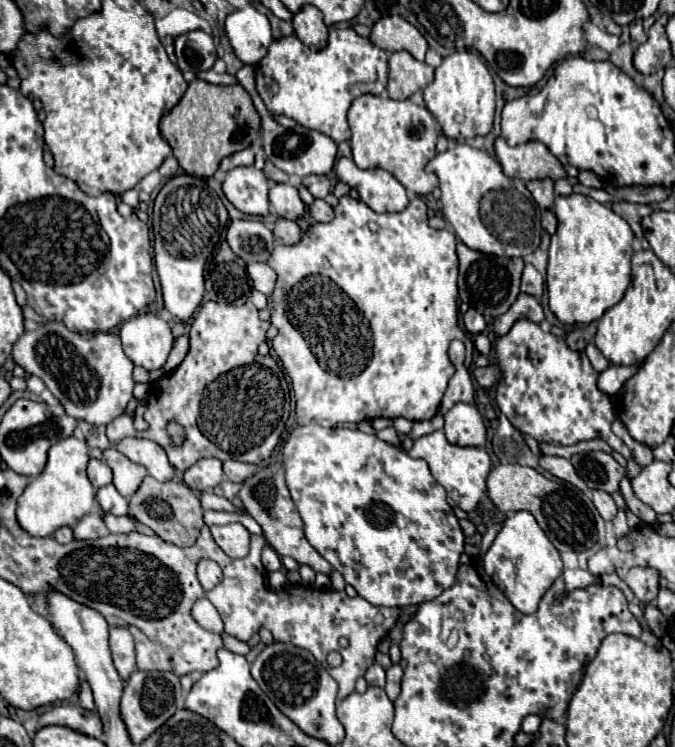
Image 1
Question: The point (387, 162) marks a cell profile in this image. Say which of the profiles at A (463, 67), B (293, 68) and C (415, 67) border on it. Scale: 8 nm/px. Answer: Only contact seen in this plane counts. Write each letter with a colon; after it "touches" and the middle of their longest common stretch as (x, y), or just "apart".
A: touches (433, 116)
B: touches (347, 117)
C: touches (397, 99)

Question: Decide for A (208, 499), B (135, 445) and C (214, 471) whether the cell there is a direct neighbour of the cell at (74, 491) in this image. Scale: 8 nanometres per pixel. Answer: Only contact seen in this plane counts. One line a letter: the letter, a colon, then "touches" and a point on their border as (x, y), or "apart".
A: apart
B: apart
C: apart

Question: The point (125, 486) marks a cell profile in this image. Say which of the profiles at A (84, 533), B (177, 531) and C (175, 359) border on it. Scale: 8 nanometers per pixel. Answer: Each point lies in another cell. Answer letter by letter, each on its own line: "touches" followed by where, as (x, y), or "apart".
A: apart
B: touches (138, 487)
C: apart

